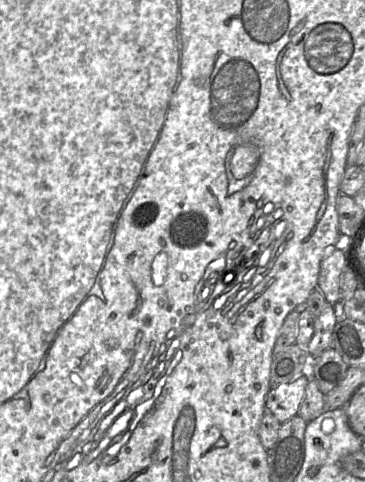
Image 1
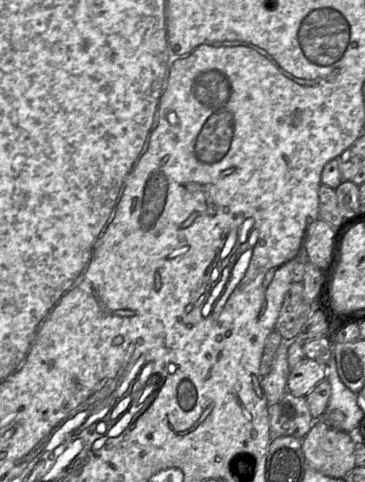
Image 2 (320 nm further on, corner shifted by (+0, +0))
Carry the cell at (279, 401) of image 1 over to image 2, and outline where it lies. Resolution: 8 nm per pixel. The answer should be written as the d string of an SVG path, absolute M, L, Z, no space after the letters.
M304 358L290 370L287 391L294 396L306 396L319 382L327 377L327 365L310 358Z

